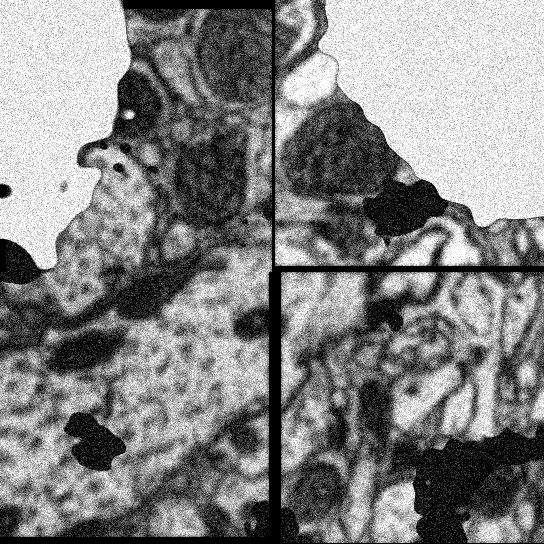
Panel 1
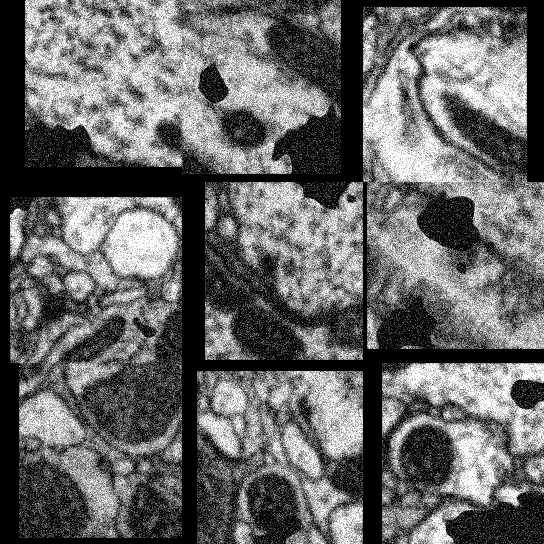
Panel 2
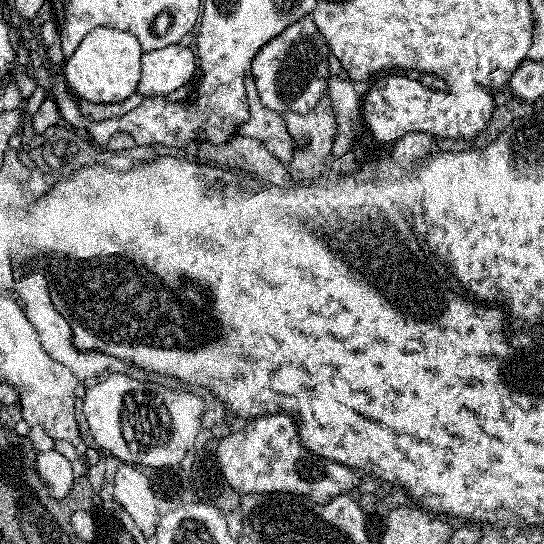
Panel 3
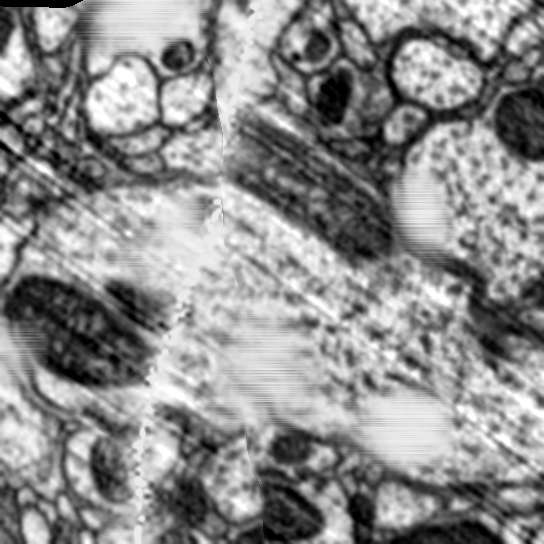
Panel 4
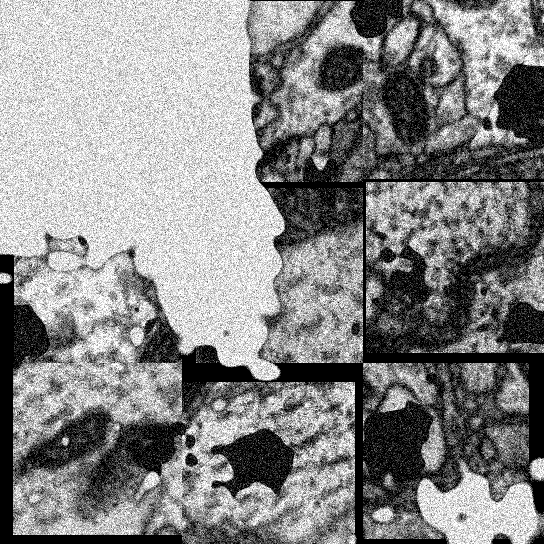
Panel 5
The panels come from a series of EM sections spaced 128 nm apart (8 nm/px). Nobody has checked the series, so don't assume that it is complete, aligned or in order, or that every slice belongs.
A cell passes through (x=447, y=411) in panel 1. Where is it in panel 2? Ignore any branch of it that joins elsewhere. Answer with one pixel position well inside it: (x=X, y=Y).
(x=303, y=453)

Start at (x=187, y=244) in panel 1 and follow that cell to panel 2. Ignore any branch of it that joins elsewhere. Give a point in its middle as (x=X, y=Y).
(x=336, y=22)

